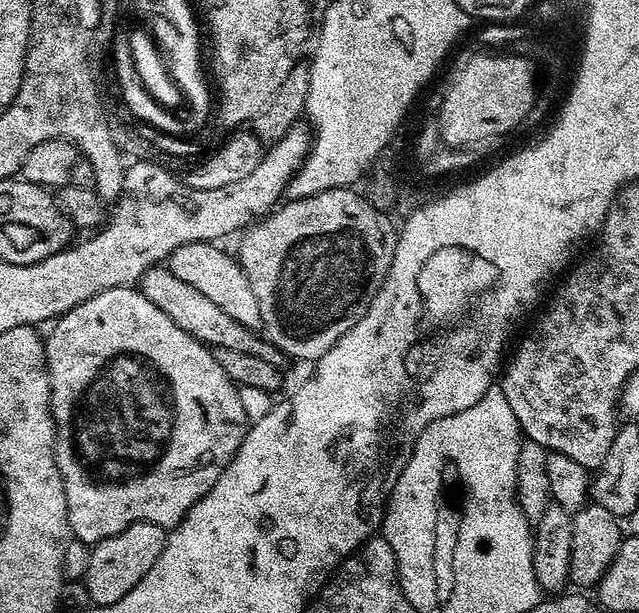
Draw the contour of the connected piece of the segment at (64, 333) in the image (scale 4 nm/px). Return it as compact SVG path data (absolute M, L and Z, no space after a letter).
M121 285L115 289L104 291L100 295L96 295L92 299L88 299L84 303L80 303L76 307L72 307L64 316L57 318L53 322L50 337L45 338L46 342L46 365L50 369L50 406L54 412L54 426L58 432L58 443L56 452L58 454L58 470L62 476L64 483L64 491L66 492L66 502L68 503L68 519L70 520L70 532L79 541L83 541L85 545L91 547L98 544L99 541L108 539L112 535L116 535L120 531L124 531L124 527L128 527L137 521L147 521L148 523L156 523L163 527L173 527L179 525L184 519L184 515L188 510L197 503L201 497L208 495L208 491L216 483L216 479L220 479L220 475L226 470L226 464L236 455L236 451L240 447L240 443L244 439L248 428L248 422L244 415L244 407L240 404L239 387L234 384L232 379L224 373L223 368L213 359L213 352L202 342L196 340L192 335L188 335L188 331L180 331L180 327L176 327L176 323L172 323L172 319L168 319L168 315L164 315L164 311L160 311L160 307L156 307L156 303L152 303L142 294L141 288L127 287Z

